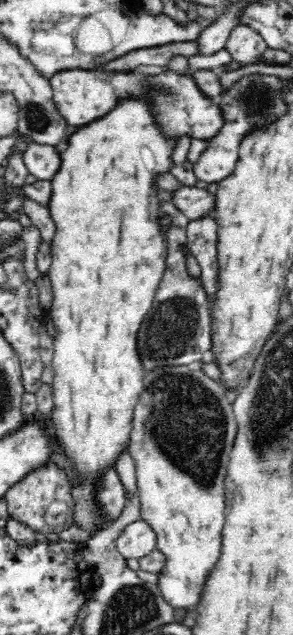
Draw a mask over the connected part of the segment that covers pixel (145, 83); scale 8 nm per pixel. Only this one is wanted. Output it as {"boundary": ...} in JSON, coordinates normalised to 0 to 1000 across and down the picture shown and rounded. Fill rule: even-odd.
{"boundary":[[[471,102],[457,107],[348,106],[304,112],[253,109],[195,113],[167,128],[198,173],[212,183],[225,184],[235,195],[266,202],[362,187],[410,169],[410,164],[437,162],[495,164],[498,173],[512,175],[515,192],[526,194],[526,200],[539,200],[539,214],[567,224],[590,224],[590,227],[601,227],[608,219],[628,217],[628,214],[642,214],[652,220],[710,222],[737,214],[758,198],[758,175],[751,175],[744,161],[689,145],[659,118],[608,117],[570,106],[522,107]]]}

